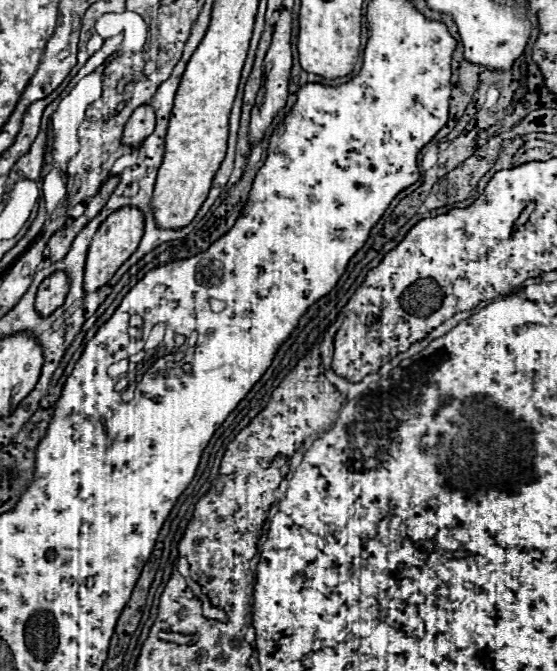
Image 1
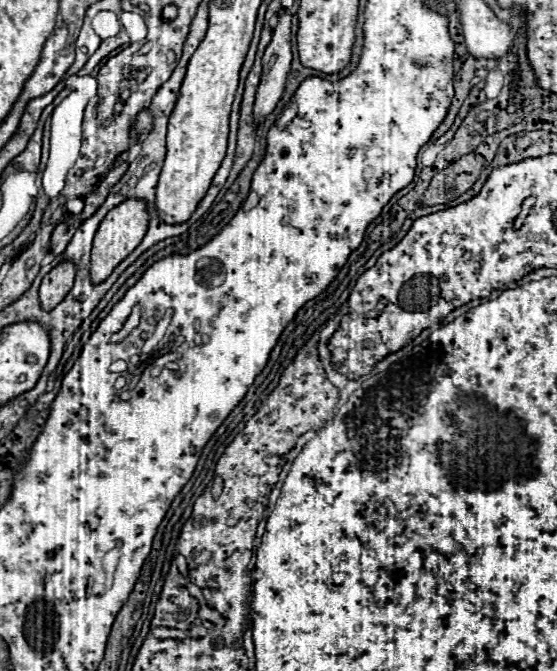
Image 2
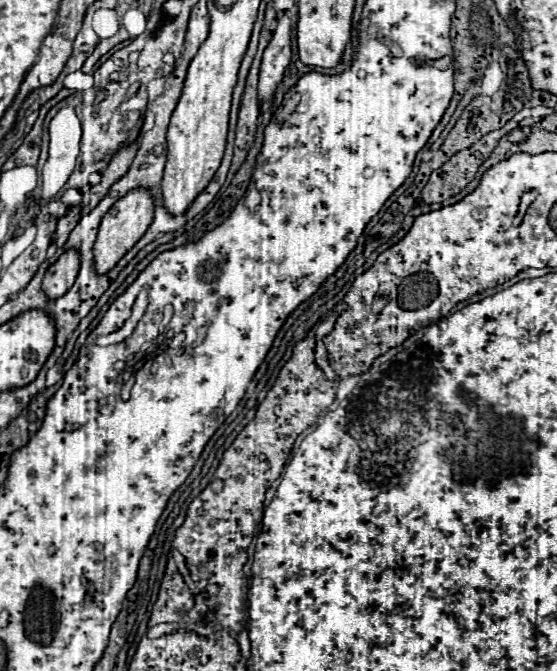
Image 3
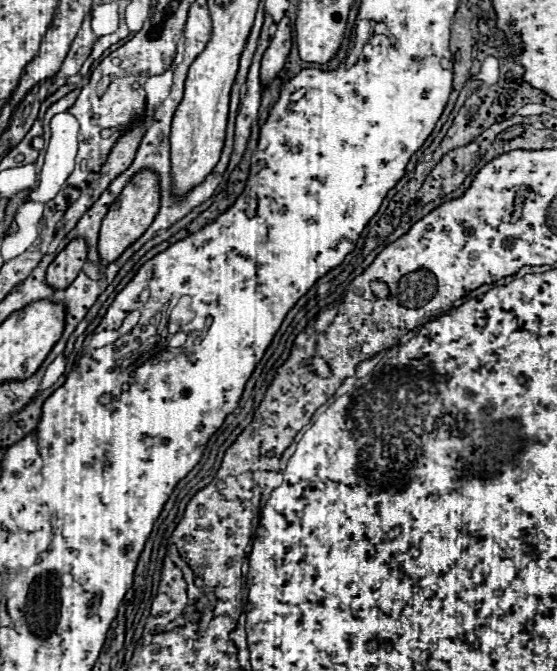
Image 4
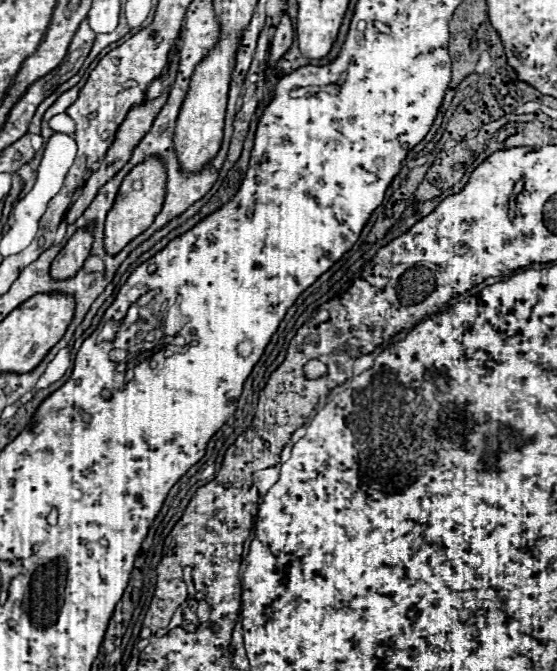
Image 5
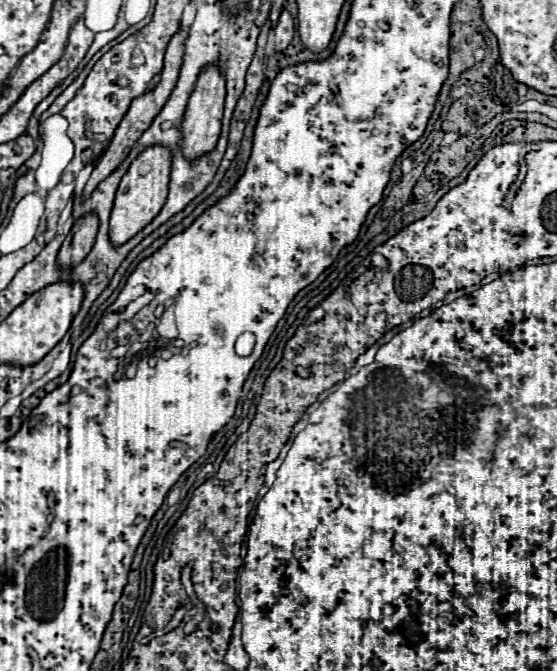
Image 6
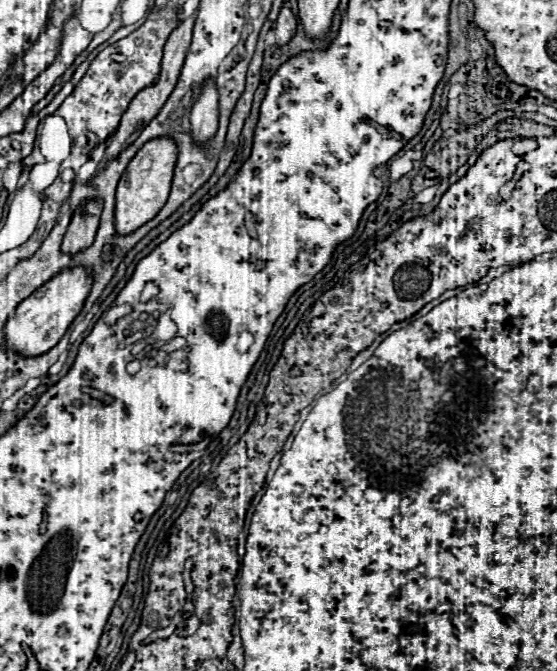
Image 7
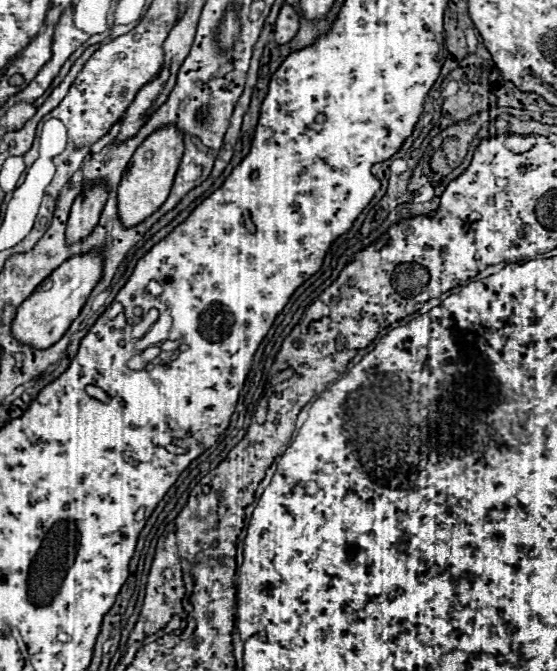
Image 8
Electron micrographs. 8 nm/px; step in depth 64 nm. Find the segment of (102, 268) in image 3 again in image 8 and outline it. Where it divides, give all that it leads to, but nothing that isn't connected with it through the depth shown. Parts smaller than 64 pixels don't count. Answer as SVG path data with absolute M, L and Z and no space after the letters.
M176 126L156 130L138 146L118 186L118 216L124 228L140 224L142 220L146 220L146 216L152 216L166 202L182 152L184 152L182 130L178 130Z

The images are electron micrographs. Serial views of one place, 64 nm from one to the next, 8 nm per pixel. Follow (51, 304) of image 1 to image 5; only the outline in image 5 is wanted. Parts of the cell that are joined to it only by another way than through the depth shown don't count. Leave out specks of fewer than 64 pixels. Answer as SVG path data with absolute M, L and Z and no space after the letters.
M78 230L54 258L54 264L50 266L50 276L54 280L68 280L70 276L74 276L82 268L84 260L90 256L90 248L92 234L88 230Z

